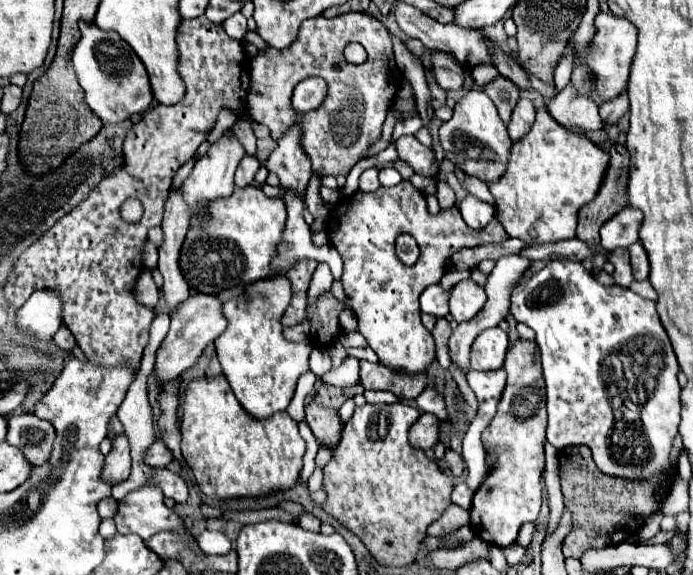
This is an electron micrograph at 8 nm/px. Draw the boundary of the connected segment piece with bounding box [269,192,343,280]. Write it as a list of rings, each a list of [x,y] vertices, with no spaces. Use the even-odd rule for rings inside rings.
[[[285,192],[283,200],[287,204],[287,222],[285,222],[281,244],[277,246],[277,256],[273,258],[273,270],[269,280],[277,276],[285,276],[289,268],[293,268],[299,260],[305,260],[305,258],[327,262],[335,280],[341,278],[343,262],[339,252],[330,244],[317,247],[311,240],[311,230],[303,220],[305,202],[297,198],[293,192]]]

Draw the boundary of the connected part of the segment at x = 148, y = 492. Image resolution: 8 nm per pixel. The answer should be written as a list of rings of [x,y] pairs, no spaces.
[[[159,486],[131,490],[119,500],[115,524],[121,534],[139,534],[145,542],[161,530],[183,532],[183,520],[163,504],[163,492]]]

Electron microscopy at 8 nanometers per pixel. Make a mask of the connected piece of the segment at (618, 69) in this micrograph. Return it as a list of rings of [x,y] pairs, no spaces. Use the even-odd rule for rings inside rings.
[[[599,12],[595,16],[595,28],[597,32],[589,42],[589,46],[581,52],[575,52],[571,84],[575,86],[577,92],[589,96],[591,100],[595,100],[597,106],[601,106],[607,100],[613,100],[615,96],[627,92],[627,78],[637,44],[637,30],[625,18],[617,18],[611,12],[607,14]],[[591,76],[595,76],[595,80],[591,80]]]

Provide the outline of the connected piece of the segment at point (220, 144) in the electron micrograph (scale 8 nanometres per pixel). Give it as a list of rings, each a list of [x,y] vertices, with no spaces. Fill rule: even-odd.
[[[229,128],[229,130],[223,132],[223,136],[221,136],[217,142],[213,142],[213,144],[209,146],[209,150],[205,152],[205,156],[201,156],[201,158],[197,160],[197,164],[195,164],[195,168],[193,168],[193,172],[191,172],[191,176],[183,182],[183,198],[185,198],[185,202],[189,204],[191,212],[193,212],[199,220],[207,218],[205,212],[197,206],[199,200],[215,200],[215,198],[219,198],[219,196],[231,196],[231,194],[233,194],[231,176],[235,174],[235,168],[237,168],[237,164],[241,162],[243,156],[245,156],[245,148],[243,148],[243,144],[235,138],[235,134],[233,134],[231,128]]]

